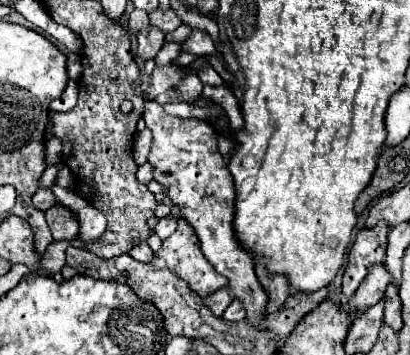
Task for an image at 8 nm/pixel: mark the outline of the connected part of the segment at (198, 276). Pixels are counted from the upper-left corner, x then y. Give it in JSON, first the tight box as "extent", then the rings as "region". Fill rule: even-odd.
{"extent":[150,220,228,298],"region":[[[178,220],[178,230],[164,240],[164,246],[160,252],[154,252],[154,258],[150,262],[152,268],[156,270],[170,270],[172,274],[176,274],[178,278],[182,278],[194,292],[198,292],[202,298],[206,298],[208,294],[228,286],[228,278],[220,276],[214,266],[204,258],[202,250],[200,250],[200,240],[196,238],[196,232],[192,230],[192,226],[188,226],[188,222]]]}

